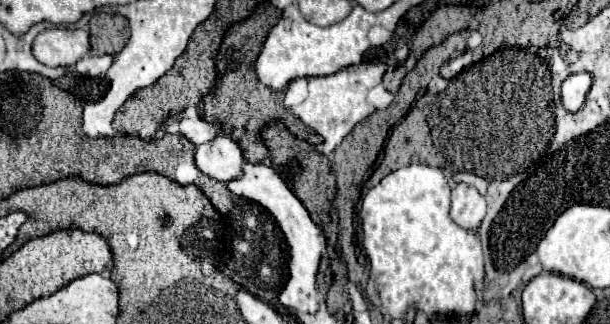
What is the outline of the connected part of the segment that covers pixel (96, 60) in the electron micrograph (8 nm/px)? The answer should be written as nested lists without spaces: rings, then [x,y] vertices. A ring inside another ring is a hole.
[[[91,55],[91,57],[83,57],[79,63],[77,63],[77,73],[79,75],[89,75],[89,77],[99,77],[103,75],[113,63],[113,57],[111,55]]]

